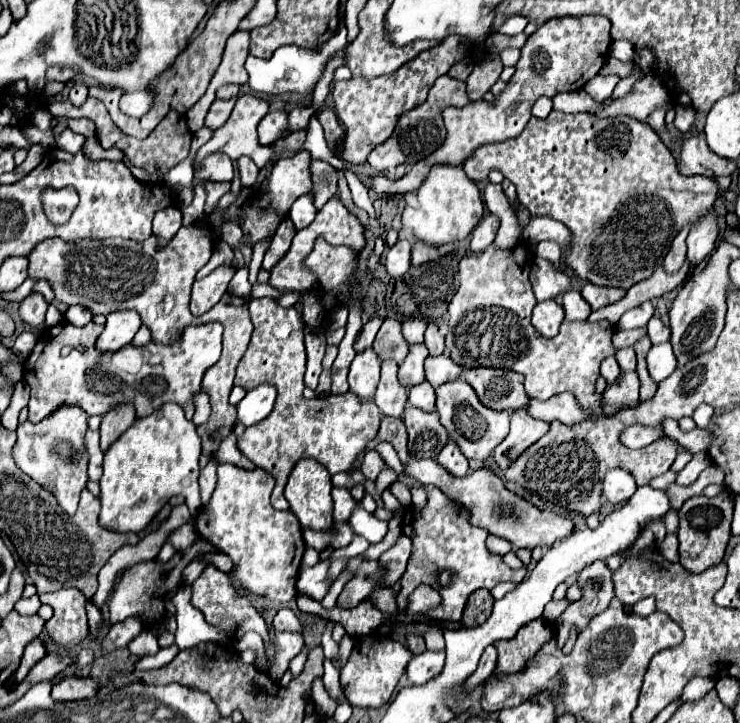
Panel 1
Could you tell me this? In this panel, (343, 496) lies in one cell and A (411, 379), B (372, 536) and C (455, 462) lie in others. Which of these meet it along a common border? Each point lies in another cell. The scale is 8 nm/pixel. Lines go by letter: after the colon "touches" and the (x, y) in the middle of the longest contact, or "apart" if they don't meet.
A: apart
B: touches (352, 513)
C: apart

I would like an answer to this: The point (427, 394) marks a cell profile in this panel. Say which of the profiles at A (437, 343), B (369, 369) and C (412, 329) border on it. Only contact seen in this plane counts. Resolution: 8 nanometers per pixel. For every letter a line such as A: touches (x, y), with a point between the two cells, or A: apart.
A: apart
B: apart
C: apart

